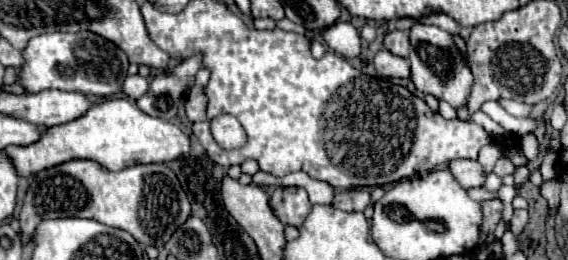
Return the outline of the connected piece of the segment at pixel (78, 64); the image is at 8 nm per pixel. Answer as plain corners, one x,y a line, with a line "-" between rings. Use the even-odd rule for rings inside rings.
77,32
77,34
41,34
29,40
23,50
25,64
19,70
19,82
31,94
57,88
67,92
83,92
91,96
111,96
117,94
127,76
127,54
111,42
93,34
93,32

